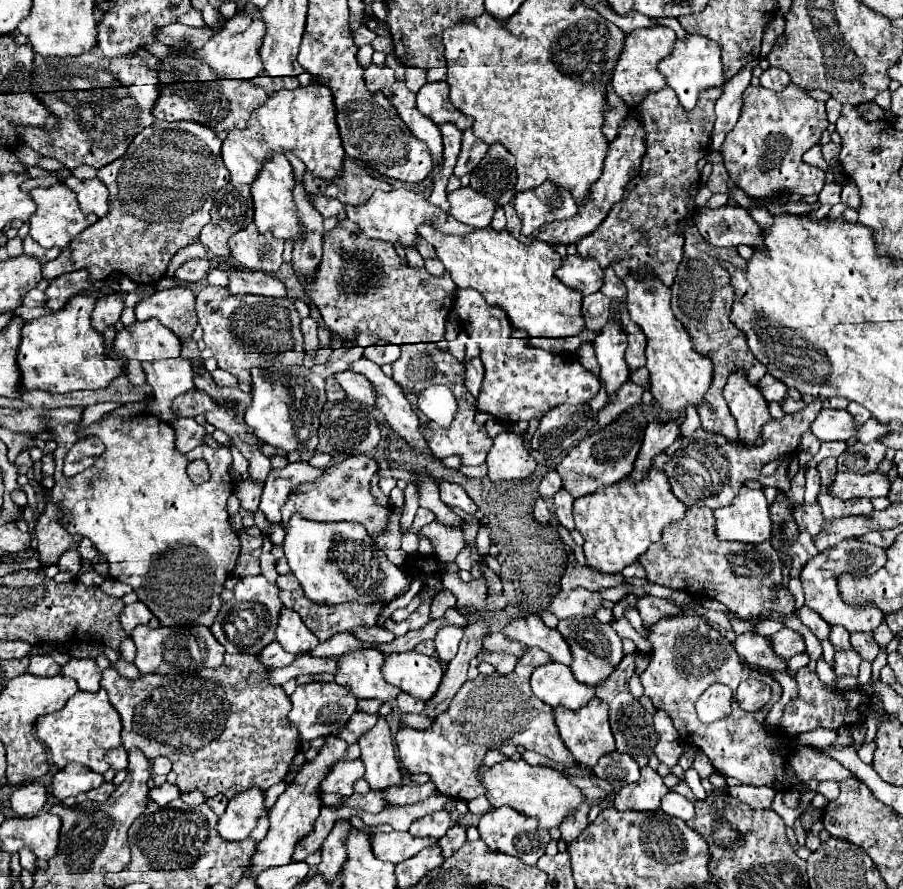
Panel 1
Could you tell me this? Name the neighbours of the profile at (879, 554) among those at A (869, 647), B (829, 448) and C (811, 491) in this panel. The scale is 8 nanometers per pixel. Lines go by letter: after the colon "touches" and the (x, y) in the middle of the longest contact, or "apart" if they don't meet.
A: touches (861, 631)
B: apart
C: apart

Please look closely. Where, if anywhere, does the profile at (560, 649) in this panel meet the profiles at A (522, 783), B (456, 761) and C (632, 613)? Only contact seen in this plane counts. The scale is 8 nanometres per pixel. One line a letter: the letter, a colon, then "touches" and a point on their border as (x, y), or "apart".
A: apart
B: touches (543, 650)
C: apart

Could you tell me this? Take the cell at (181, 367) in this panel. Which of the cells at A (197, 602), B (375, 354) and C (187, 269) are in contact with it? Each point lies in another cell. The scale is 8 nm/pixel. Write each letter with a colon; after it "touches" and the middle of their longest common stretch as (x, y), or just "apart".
A: touches (158, 417)
B: apart
C: apart

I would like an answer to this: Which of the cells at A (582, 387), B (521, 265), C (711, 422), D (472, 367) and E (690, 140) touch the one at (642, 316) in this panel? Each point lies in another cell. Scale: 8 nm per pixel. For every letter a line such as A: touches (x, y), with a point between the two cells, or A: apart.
A: apart
B: apart
C: touches (692, 345)
D: apart
E: touches (642, 273)

